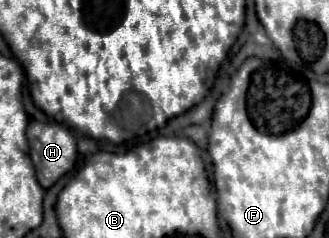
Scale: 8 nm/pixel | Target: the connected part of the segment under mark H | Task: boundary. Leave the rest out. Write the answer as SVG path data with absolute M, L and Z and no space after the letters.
M32 120L27 129L30 157L42 188L50 188L76 162L76 140L57 122Z

